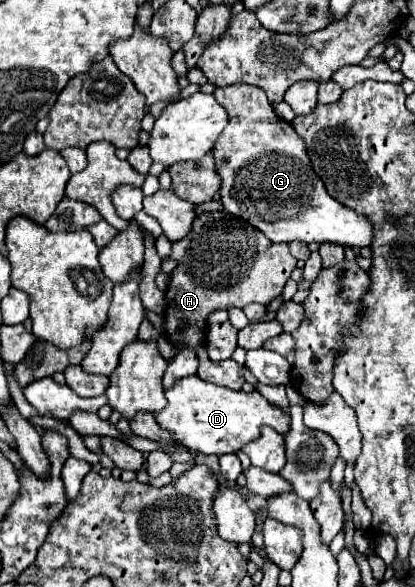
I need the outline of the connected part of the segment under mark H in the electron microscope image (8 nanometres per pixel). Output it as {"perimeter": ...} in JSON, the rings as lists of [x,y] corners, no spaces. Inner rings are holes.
{"perimeter":[[[226,210],[200,214],[192,224],[190,234],[186,234],[186,238],[176,240],[172,244],[170,258],[174,258],[178,262],[178,266],[168,274],[170,282],[166,288],[166,312],[164,312],[164,336],[166,336],[166,340],[174,346],[176,352],[182,348],[194,348],[198,352],[198,362],[200,362],[198,376],[202,380],[218,384],[218,386],[226,386],[232,390],[240,390],[244,384],[242,366],[234,360],[212,362],[208,358],[208,342],[206,342],[208,316],[214,310],[226,310],[230,306],[244,308],[246,304],[252,304],[252,302],[270,304],[276,296],[282,294],[286,280],[290,278],[292,270],[296,268],[296,258],[288,252],[288,244],[268,242],[266,236],[262,236],[262,232],[258,232],[258,228],[254,228],[252,224],[246,224],[246,220],[238,220],[236,216],[226,214]]]}

